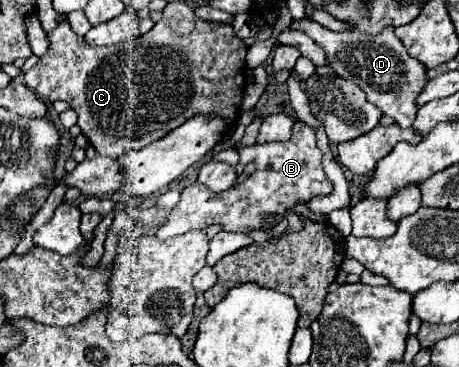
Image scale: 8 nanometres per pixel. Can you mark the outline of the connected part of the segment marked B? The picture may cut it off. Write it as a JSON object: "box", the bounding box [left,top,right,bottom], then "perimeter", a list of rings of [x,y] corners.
{"box":[156,120,332,240],"perimeter":[[[300,120],[294,124],[294,134],[288,142],[254,144],[246,148],[236,144],[236,150],[240,156],[239,165],[256,162],[254,174],[250,174],[244,182],[222,194],[208,192],[200,182],[194,182],[184,188],[180,194],[180,202],[172,208],[166,222],[156,230],[156,240],[166,240],[190,230],[200,230],[208,224],[222,224],[228,232],[246,232],[246,228],[258,230],[262,226],[272,226],[262,222],[262,216],[278,214],[282,218],[286,208],[292,208],[298,202],[306,204],[318,194],[332,192],[332,182],[322,170],[322,152],[316,146],[316,132],[312,126]]]}

